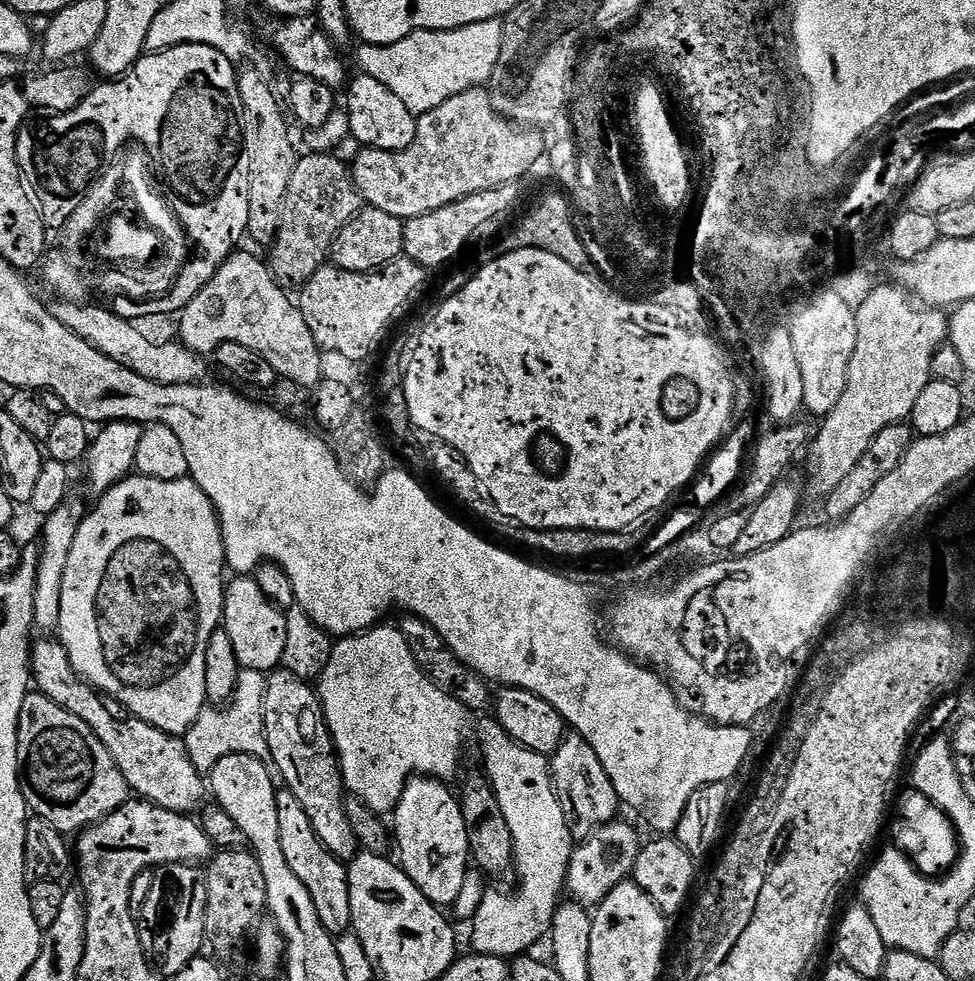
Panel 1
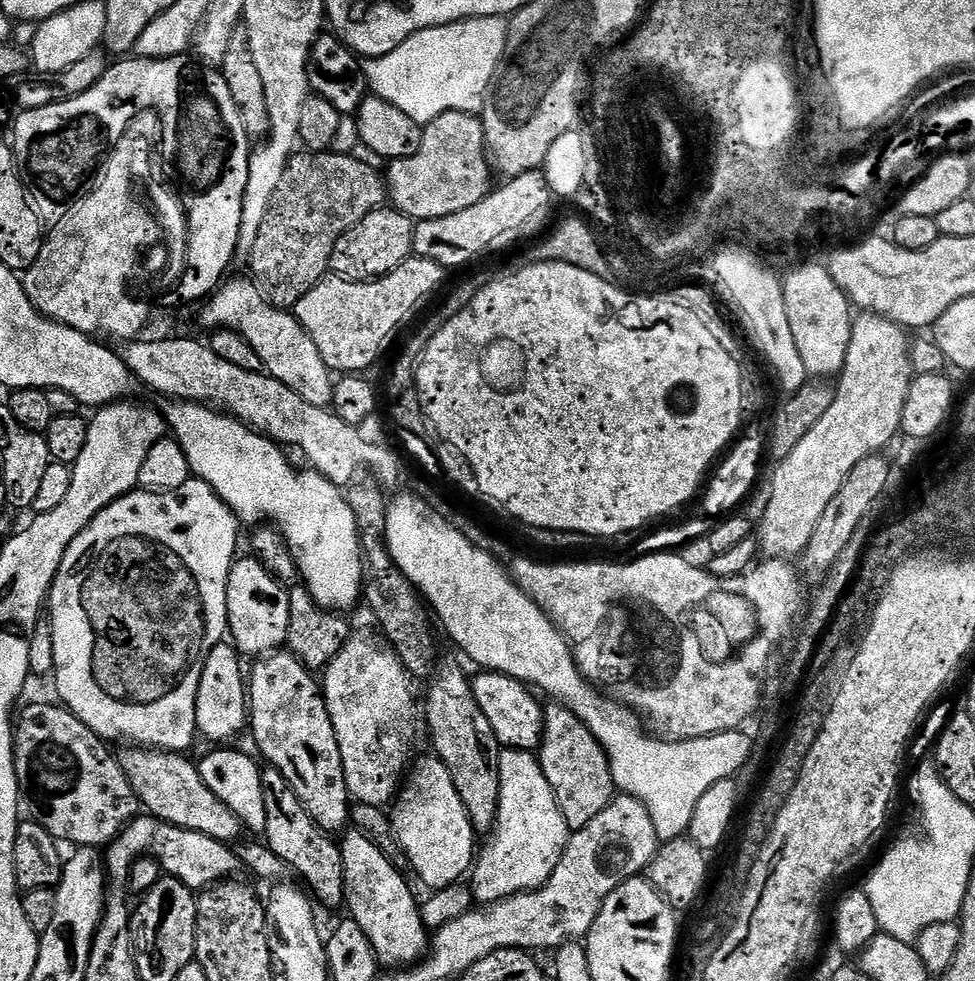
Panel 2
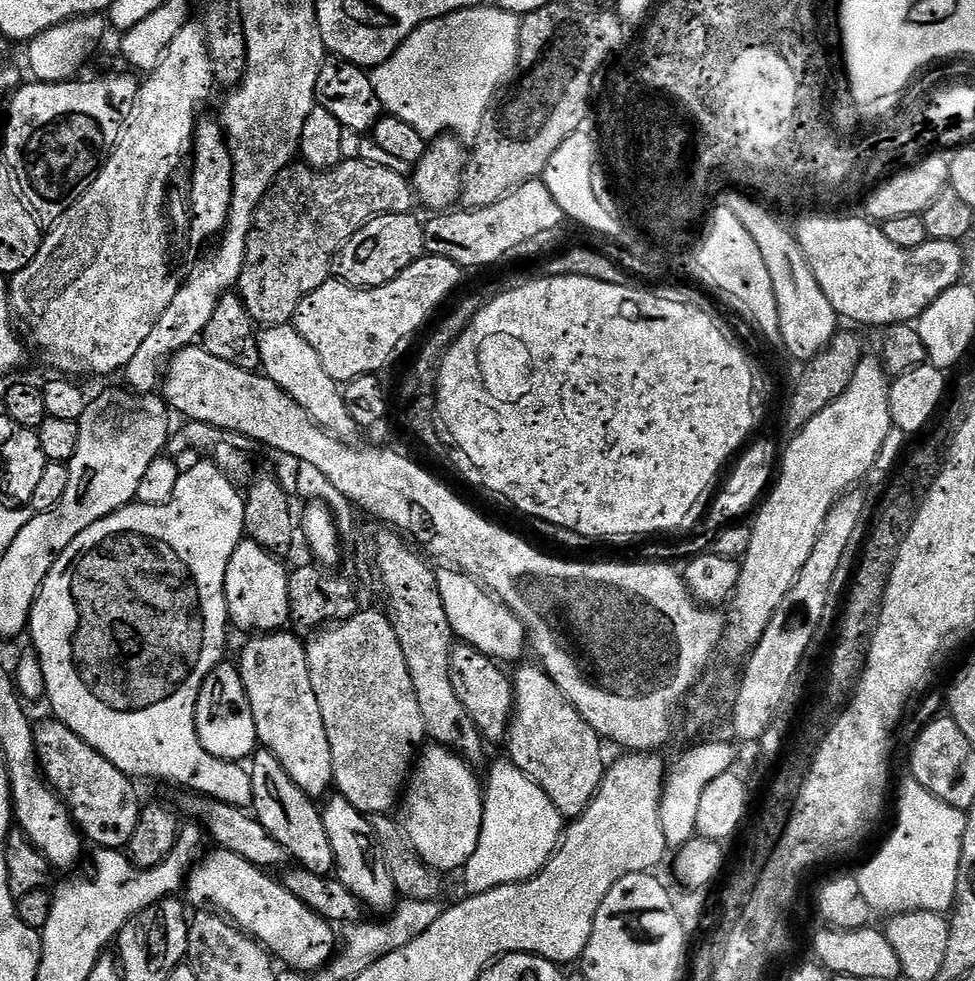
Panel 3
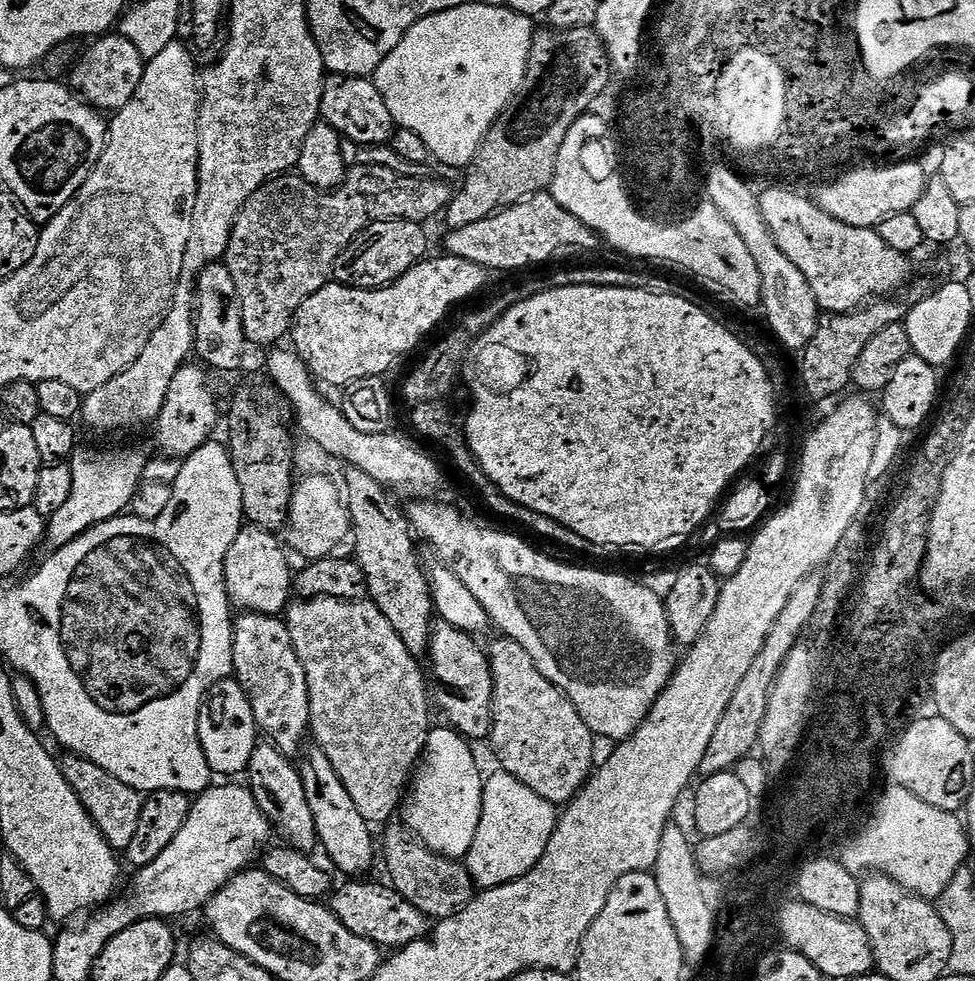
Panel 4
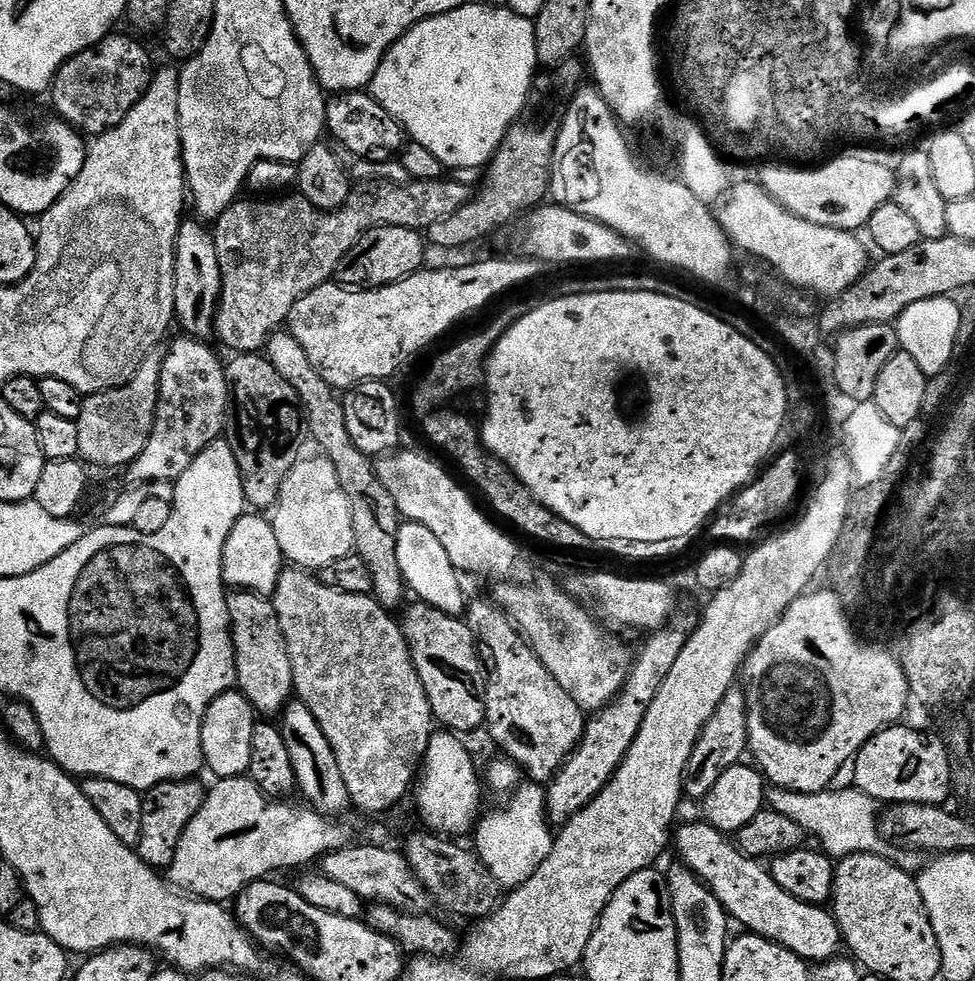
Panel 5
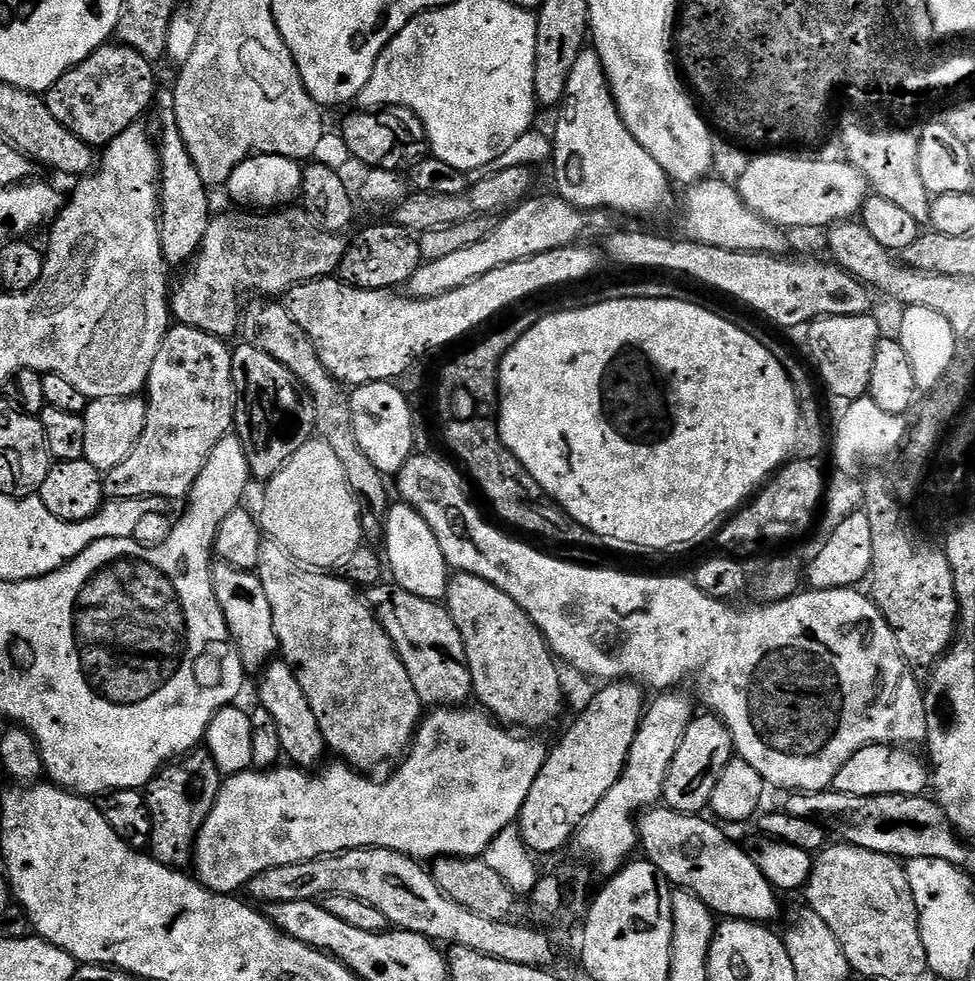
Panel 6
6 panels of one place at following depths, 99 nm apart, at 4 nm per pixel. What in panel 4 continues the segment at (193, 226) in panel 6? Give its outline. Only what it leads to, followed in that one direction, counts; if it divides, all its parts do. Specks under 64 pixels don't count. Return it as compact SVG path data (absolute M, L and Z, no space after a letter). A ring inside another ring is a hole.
M223 262L208 265L198 281L198 311L194 342L195 355L197 357L200 355L199 363L207 366L213 373L238 371L240 363L244 360L244 348L249 347L242 326L242 306L238 290L234 286L234 278L230 278L227 264Z

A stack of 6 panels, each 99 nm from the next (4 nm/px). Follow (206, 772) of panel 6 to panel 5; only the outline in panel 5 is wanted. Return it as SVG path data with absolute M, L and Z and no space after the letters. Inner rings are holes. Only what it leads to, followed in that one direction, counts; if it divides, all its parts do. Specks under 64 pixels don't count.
M196 778L167 780L143 793L142 834L140 835L139 842L136 844L135 850L142 858L142 862L146 862L151 868L166 870L172 865L174 850L178 846L178 842L182 838L186 826L190 826L190 818L194 818L194 814L198 814L198 810L202 808L202 802L206 795L206 788L205 785L200 785L200 782L201 781Z

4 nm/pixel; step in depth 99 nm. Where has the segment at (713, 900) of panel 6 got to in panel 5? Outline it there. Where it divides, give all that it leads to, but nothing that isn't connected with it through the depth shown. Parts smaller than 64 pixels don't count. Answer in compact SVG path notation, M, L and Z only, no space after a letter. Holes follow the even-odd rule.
M707 822L684 824L674 832L674 848L681 856L683 867L692 871L722 902L724 911L733 921L741 924L741 929L751 935L761 936L781 944L786 950L798 954L806 962L831 960L842 948L842 937L836 917L827 907L807 904L794 894L784 892L778 882L774 882L771 871L764 868L759 859L747 856L725 833L719 832Z

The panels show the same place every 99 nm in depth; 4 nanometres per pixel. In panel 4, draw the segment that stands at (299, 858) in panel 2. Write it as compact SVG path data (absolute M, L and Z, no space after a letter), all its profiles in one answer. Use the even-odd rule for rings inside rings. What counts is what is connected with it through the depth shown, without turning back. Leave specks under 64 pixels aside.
M271 742L257 743L254 754L246 769L247 787L252 790L252 797L258 802L262 814L272 825L275 835L281 836L283 843L300 852L315 853L318 848L314 814L306 798L306 786L302 786L300 769L289 757L282 755Z

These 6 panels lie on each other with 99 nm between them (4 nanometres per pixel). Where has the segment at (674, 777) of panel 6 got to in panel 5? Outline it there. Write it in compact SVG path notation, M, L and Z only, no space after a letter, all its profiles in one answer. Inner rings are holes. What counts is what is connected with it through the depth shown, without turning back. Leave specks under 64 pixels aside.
M733 686L718 702L718 710L710 717L710 722L702 730L694 750L690 754L690 762L686 762L684 771L684 796L687 799L702 802L710 790L714 790L714 782L730 770L730 766L741 763L748 752L748 707L743 687Z

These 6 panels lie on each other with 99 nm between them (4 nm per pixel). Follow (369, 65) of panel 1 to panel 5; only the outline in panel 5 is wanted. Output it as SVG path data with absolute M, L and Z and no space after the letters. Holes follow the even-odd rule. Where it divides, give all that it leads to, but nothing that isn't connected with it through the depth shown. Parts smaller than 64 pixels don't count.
M465 2L462 7L450 10L446 14L438 14L426 18L415 24L382 58L378 70L374 74L370 85L370 94L404 127L405 133L410 137L411 143L426 146L438 162L442 162L445 169L452 168L480 168L492 163L492 156L498 150L502 138L508 132L508 127L519 118L528 100L528 92L532 89L532 82L538 75L538 61L536 59L536 25L527 16L520 16L512 11L511 7L492 7L481 2Z

